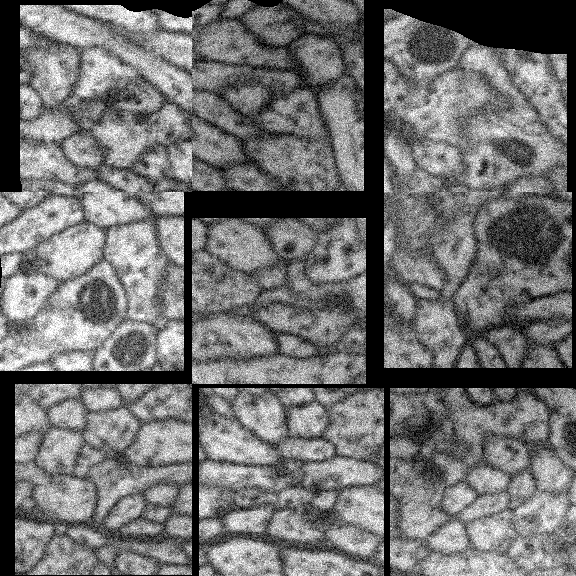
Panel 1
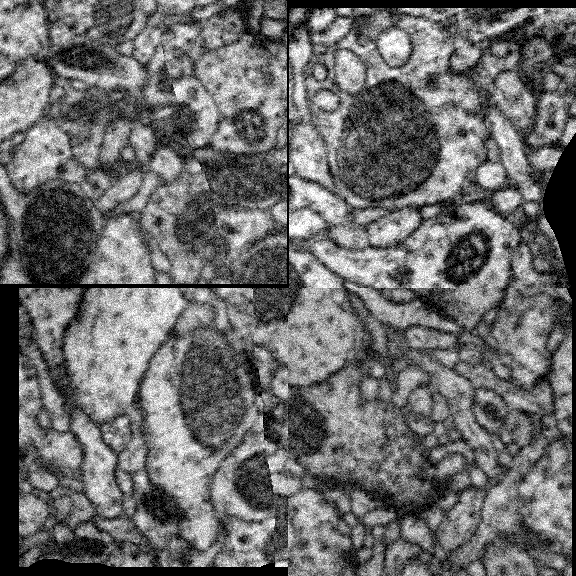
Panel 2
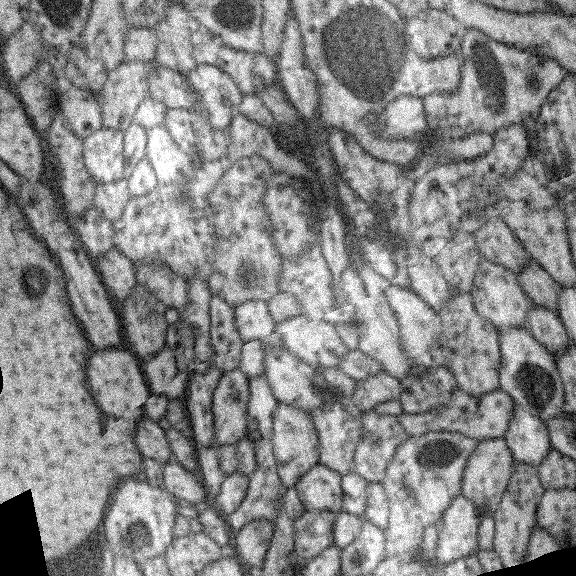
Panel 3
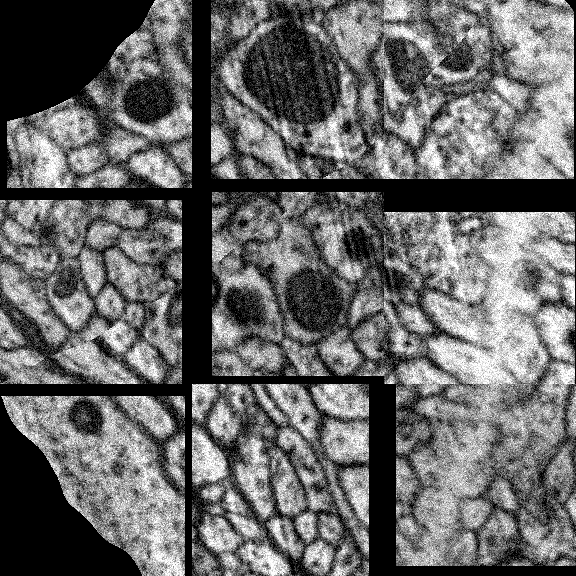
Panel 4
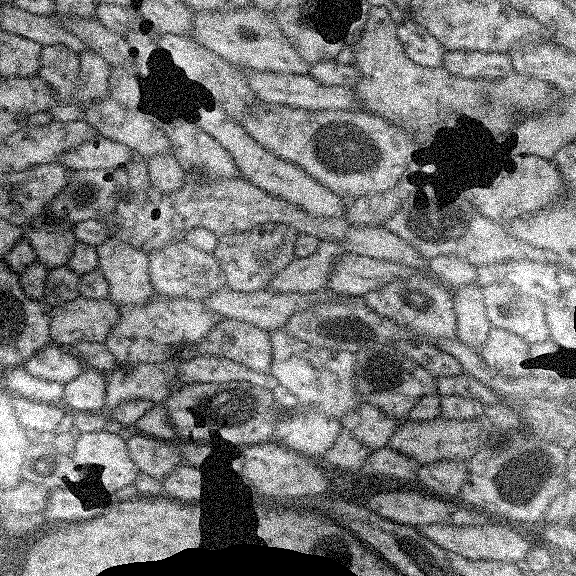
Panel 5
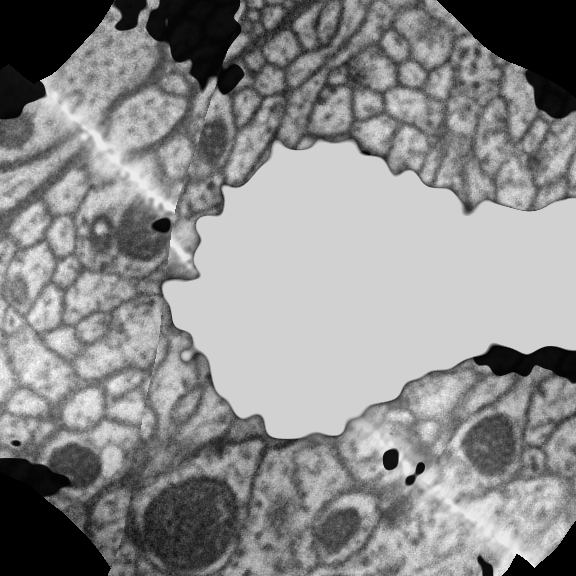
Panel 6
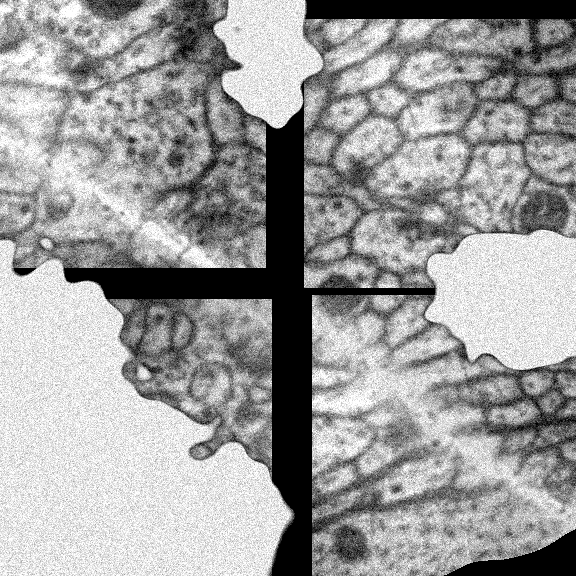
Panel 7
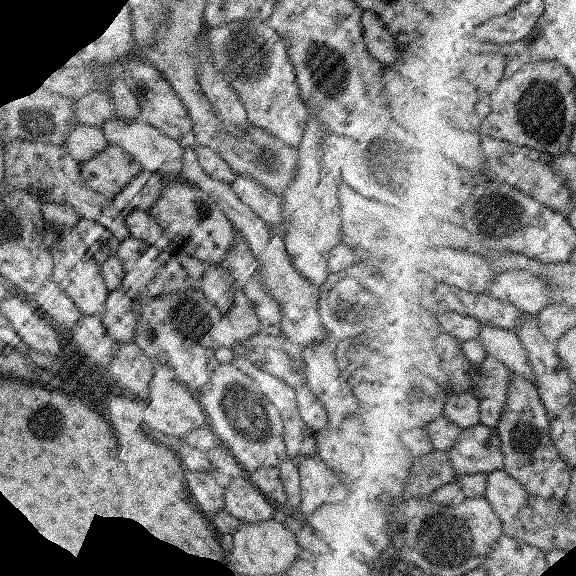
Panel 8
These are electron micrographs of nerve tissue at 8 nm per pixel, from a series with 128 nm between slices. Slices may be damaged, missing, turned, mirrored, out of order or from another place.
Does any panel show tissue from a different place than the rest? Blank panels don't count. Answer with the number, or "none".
2

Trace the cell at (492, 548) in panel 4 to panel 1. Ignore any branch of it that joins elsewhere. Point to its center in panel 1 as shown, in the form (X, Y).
(44, 394)

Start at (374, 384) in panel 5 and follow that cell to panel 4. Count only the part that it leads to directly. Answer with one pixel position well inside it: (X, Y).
(135, 284)

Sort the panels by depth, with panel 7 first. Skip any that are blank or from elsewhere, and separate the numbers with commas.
7, 1, 3, 4, 6, 8, 5

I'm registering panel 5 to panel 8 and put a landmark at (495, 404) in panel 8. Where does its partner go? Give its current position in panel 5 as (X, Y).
(83, 205)

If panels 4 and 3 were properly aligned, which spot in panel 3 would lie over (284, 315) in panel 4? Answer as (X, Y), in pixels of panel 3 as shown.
(222, 272)

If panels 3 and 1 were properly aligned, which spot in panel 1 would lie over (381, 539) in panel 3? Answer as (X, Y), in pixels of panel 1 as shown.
(26, 364)

